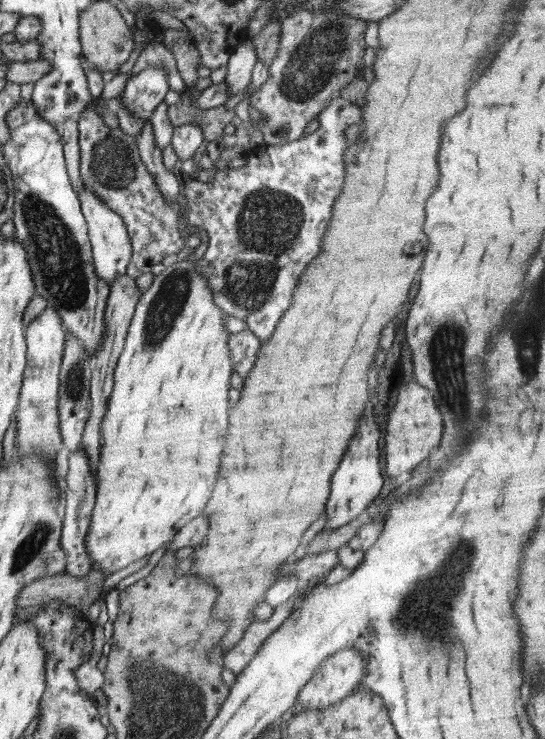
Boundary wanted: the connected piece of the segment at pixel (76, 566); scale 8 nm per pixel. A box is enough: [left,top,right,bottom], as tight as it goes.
[61,444,97,578]

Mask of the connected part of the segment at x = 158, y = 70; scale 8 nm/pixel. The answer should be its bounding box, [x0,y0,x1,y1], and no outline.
[122,65,169,120]

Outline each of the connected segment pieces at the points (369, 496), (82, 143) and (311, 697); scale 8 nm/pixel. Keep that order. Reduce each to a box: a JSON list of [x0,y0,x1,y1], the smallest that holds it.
[[321,416,384,532],[77,101,200,280],[296,647,366,710]]

